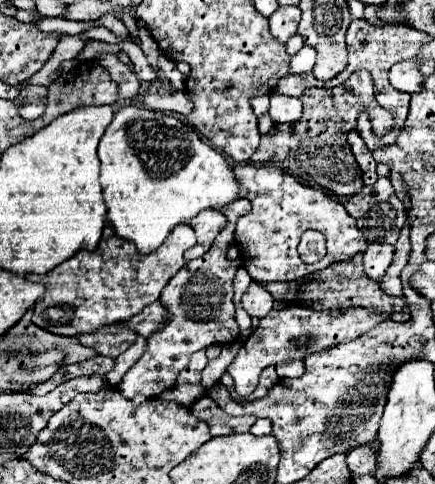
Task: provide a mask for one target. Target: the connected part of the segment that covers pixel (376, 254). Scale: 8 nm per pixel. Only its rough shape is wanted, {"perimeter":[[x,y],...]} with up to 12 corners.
{"perimeter":[[371,243],[363,257],[367,277],[381,283],[393,261],[391,245]]}

